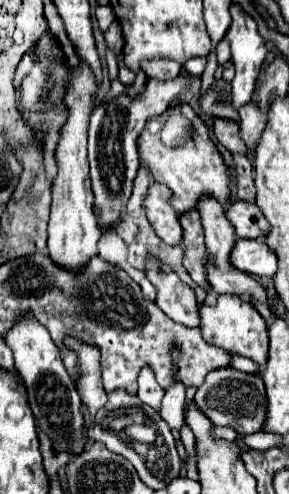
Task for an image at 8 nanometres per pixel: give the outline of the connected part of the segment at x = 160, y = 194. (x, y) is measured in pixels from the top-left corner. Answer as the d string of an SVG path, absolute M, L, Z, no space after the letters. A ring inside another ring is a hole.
M153 183L145 197L147 219L153 223L155 233L167 245L181 245L183 231L181 231L181 223L179 223L179 213L171 207L171 197L173 195L171 195L169 187Z

